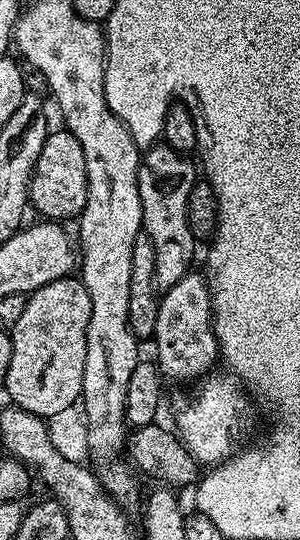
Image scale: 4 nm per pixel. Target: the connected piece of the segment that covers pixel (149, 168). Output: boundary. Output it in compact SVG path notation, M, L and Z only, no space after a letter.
M165 142L151 144L141 153L138 166L138 189L142 207L142 231L152 238L156 250L154 286L165 290L176 286L184 274L191 271L196 241L188 230L188 194L196 179L196 164L189 155L169 148Z

